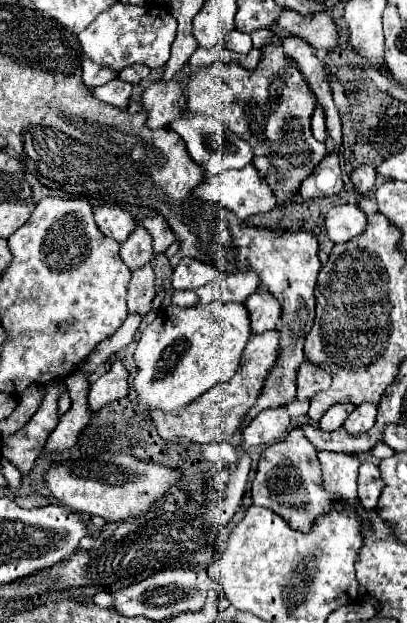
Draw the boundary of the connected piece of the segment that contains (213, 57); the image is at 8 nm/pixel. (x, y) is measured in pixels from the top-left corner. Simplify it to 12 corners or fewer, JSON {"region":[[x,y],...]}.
{"region":[[223,46],[197,48],[189,62],[195,66],[213,64],[217,60],[233,60],[235,52]]}

